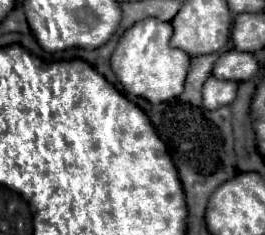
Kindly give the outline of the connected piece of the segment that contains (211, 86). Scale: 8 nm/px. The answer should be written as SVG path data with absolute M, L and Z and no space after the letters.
M209 76L203 84L203 106L207 110L217 110L221 106L227 106L235 100L237 84L231 80L217 80L215 76Z

